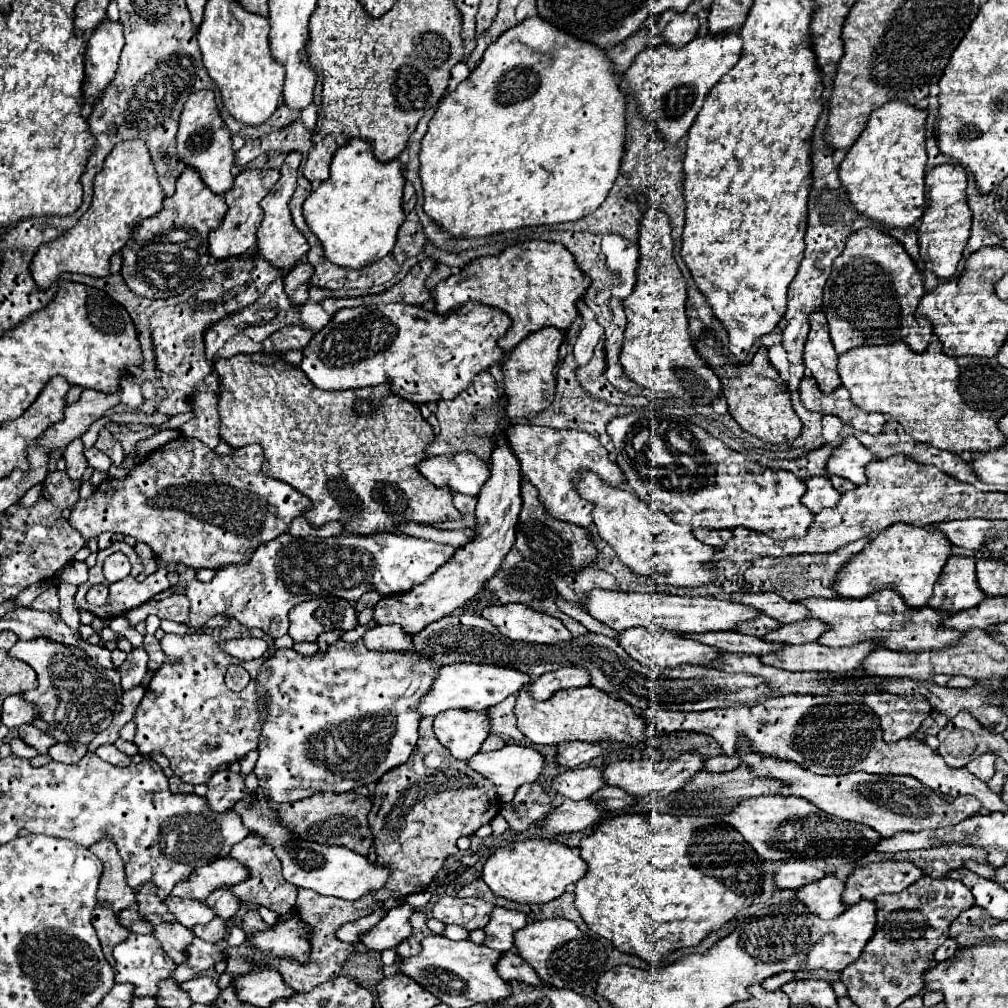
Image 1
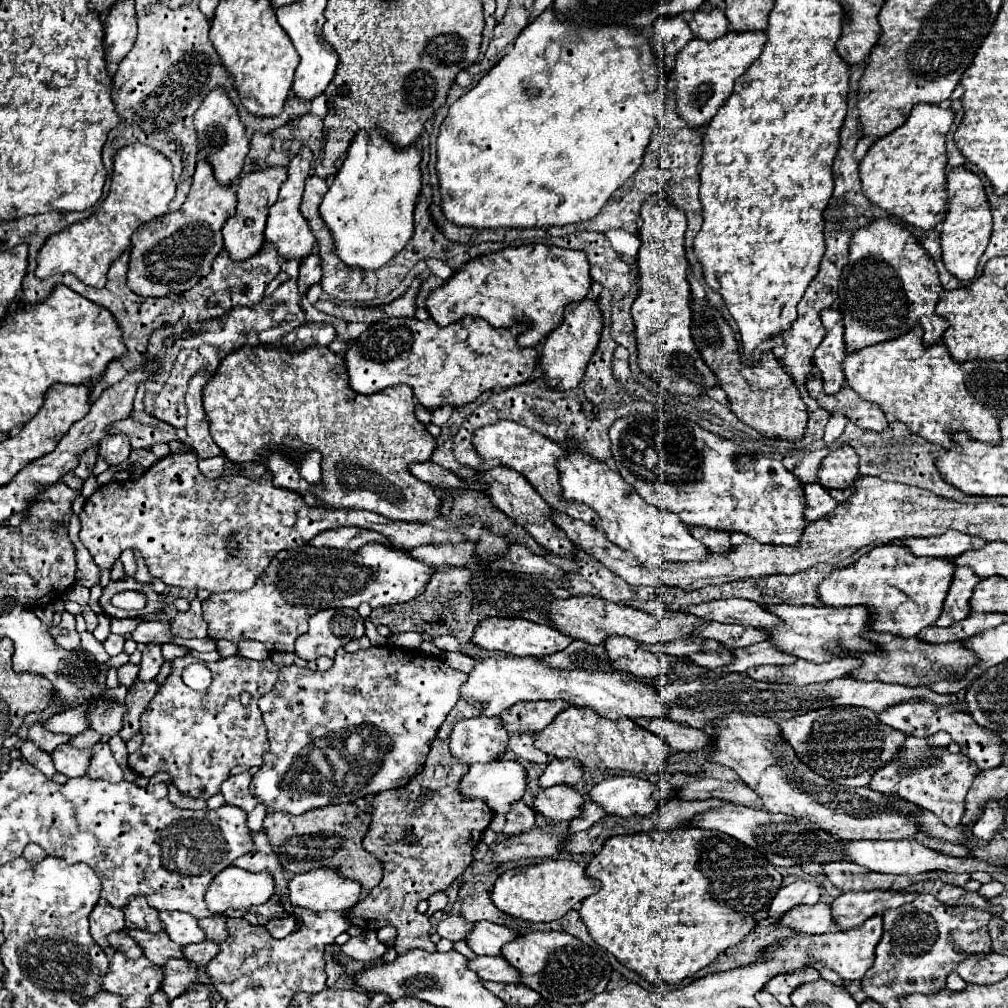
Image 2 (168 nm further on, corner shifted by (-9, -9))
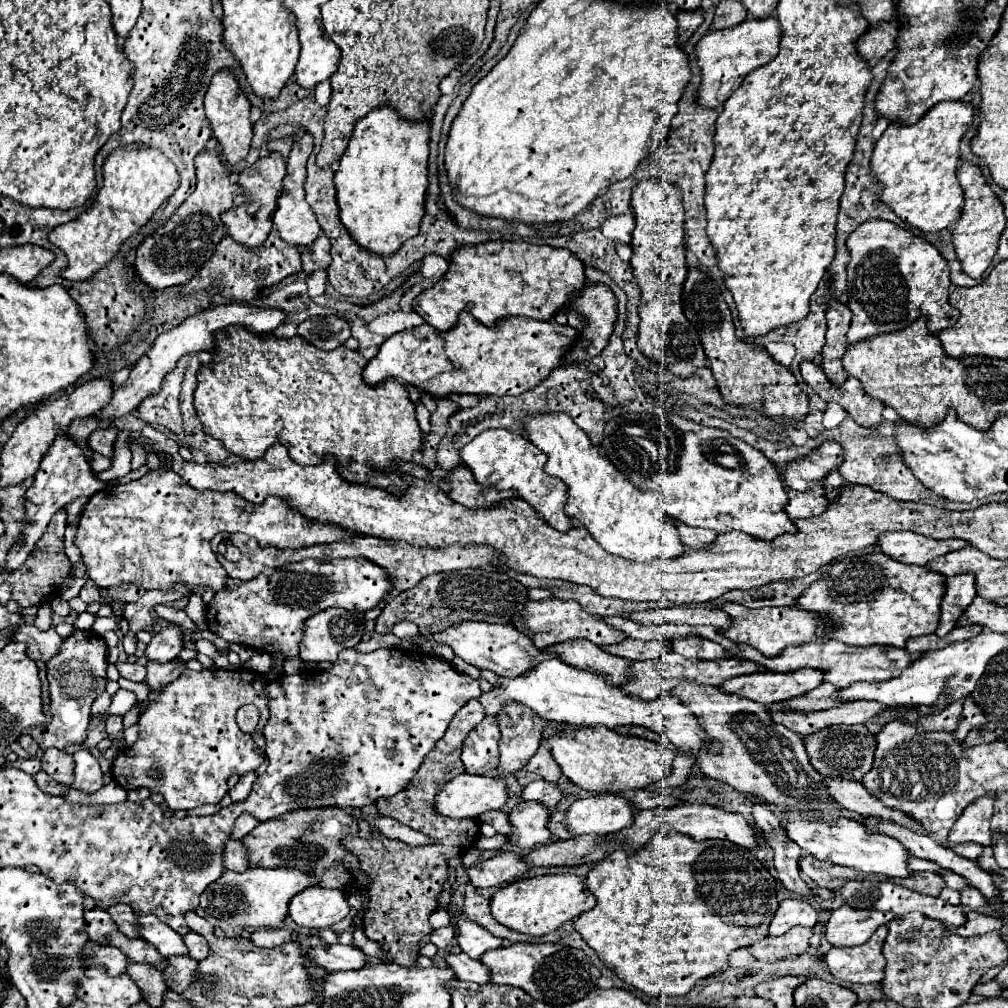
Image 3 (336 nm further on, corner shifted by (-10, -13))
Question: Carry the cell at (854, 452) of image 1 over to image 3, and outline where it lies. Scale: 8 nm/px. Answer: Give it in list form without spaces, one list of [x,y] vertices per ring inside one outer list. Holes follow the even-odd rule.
[[[827,441],[811,455],[789,463],[783,469],[781,477],[787,487],[797,491],[809,491],[811,485],[821,483],[831,471],[837,471],[839,463],[843,463],[843,449],[839,447],[839,443]]]

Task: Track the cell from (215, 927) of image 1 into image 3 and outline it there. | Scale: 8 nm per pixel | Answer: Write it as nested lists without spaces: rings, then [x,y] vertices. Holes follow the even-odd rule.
[[[177,955],[169,959],[169,965],[165,969],[165,979],[169,989],[175,993],[183,993],[189,985],[191,979],[195,979],[195,967],[199,965],[197,959],[191,959],[187,955]]]

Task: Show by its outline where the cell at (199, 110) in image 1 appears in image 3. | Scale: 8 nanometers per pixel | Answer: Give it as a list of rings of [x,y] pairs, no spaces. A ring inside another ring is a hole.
[[[219,71],[213,79],[211,85],[205,93],[205,113],[211,123],[213,137],[221,145],[221,159],[225,165],[233,167],[235,163],[243,161],[245,155],[249,153],[251,147],[251,121],[249,121],[249,101],[243,95],[241,87],[237,85],[235,77],[231,71]]]

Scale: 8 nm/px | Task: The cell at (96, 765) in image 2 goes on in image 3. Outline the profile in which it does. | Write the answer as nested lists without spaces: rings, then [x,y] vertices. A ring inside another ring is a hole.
[[[87,749],[73,753],[73,759],[75,759],[75,779],[73,779],[71,787],[85,791],[85,793],[99,791],[105,785],[99,759]]]

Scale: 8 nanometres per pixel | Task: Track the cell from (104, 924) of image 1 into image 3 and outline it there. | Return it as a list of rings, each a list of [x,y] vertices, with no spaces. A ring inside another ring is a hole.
[[[93,899],[85,901],[85,929],[89,933],[89,939],[97,943],[107,943],[107,935],[111,931],[117,931],[111,915],[99,905],[95,905]]]

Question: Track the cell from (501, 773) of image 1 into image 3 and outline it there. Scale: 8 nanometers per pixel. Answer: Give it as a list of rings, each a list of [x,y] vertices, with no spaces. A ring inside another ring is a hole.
[[[461,773],[459,777],[451,779],[447,787],[435,797],[435,809],[447,817],[479,817],[485,811],[501,809],[509,799],[509,789],[505,777],[489,777],[489,775],[471,775]]]

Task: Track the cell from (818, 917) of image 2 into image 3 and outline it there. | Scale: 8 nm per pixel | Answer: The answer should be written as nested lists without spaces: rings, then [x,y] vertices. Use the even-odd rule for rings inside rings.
[[[791,927],[787,935],[779,937],[763,937],[759,943],[751,945],[751,953],[759,961],[777,961],[791,955],[801,955],[807,949],[807,941],[811,939],[813,929],[811,927]]]

